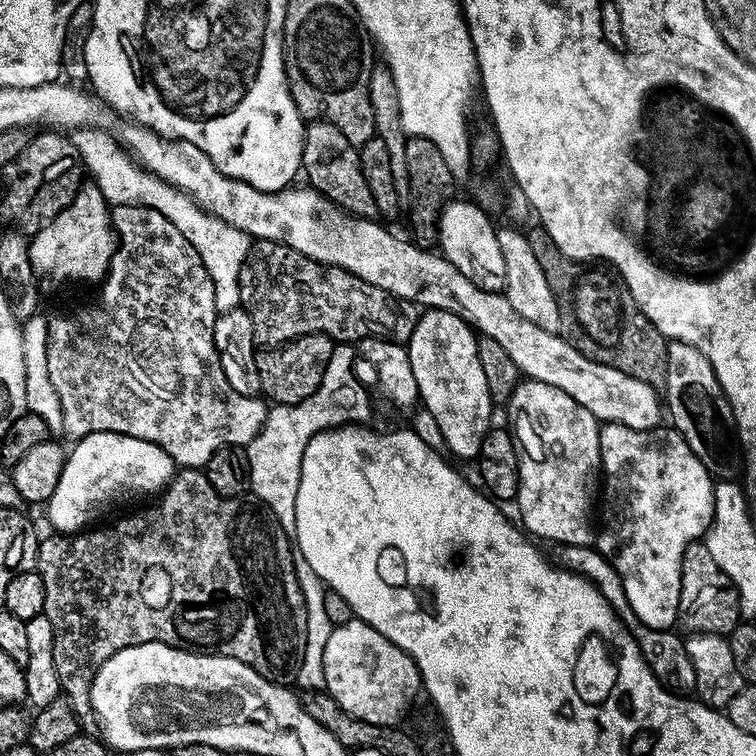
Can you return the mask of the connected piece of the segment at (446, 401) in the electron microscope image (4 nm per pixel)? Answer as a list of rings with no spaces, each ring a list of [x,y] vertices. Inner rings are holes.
[[[429,308],[421,311],[414,334],[406,345],[410,370],[414,370],[414,382],[418,382],[419,403],[423,411],[434,414],[434,422],[438,422],[438,430],[442,430],[444,448],[460,460],[475,461],[479,457],[482,438],[486,438],[494,424],[494,403],[478,358],[477,339],[472,325],[458,314]]]

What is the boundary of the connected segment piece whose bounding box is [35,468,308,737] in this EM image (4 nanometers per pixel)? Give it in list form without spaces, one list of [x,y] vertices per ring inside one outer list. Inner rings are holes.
[[[180,468],[167,488],[159,493],[158,499],[152,503],[156,502],[157,504],[152,504],[149,508],[134,513],[133,516],[122,517],[117,524],[96,526],[77,533],[70,539],[60,534],[54,534],[46,540],[41,539],[37,545],[35,569],[45,587],[42,614],[48,617],[54,628],[54,666],[63,695],[71,701],[72,713],[76,716],[83,735],[97,737],[100,733],[100,725],[91,701],[93,678],[96,677],[97,670],[101,668],[102,663],[106,662],[106,659],[113,657],[118,651],[124,650],[128,646],[158,641],[168,644],[172,648],[204,652],[208,656],[238,658],[238,662],[246,662],[246,666],[250,666],[255,672],[262,674],[262,678],[285,686],[295,685],[298,670],[302,670],[302,658],[306,654],[306,618],[308,615],[304,605],[304,595],[292,561],[293,541],[285,534],[272,513],[251,499],[218,494],[218,490],[214,490],[214,486],[210,486],[203,471],[198,468]]]

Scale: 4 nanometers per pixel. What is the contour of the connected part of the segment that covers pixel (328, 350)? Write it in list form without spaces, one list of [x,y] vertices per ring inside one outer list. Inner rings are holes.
[[[306,334],[299,336],[297,340],[277,343],[275,346],[268,346],[265,350],[257,351],[256,364],[258,377],[261,382],[261,393],[273,405],[297,404],[314,390],[322,382],[322,374],[326,374],[326,366],[330,366],[330,358],[334,354],[337,345],[328,336],[322,334]]]

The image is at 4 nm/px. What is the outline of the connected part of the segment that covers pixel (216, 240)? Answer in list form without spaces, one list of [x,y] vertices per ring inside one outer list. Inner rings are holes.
[[[89,126],[86,128],[76,128],[69,133],[69,140],[78,150],[79,156],[82,158],[85,169],[94,179],[96,187],[102,190],[103,197],[109,202],[109,205],[117,204],[144,204],[147,208],[158,210],[163,217],[170,219],[170,222],[177,226],[178,230],[182,230],[182,234],[192,243],[194,250],[198,250],[198,254],[202,258],[202,262],[206,266],[206,270],[210,274],[210,278],[216,287],[216,307],[221,313],[228,312],[232,308],[237,307],[240,302],[240,287],[238,286],[238,278],[242,270],[242,262],[246,258],[250,247],[250,237],[242,230],[238,230],[234,226],[230,226],[224,220],[217,220],[215,216],[199,208],[190,197],[184,192],[178,191],[170,186],[164,180],[159,179],[151,172],[146,171],[140,164],[137,164],[131,155],[122,149],[118,140],[107,129],[98,126]]]

